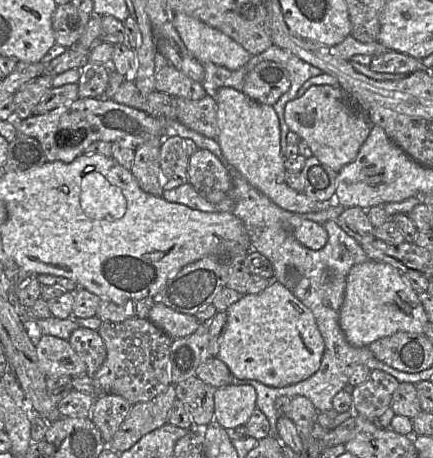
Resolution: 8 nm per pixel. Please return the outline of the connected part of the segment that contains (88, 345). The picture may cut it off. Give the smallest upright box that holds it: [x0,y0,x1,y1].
[68,326,106,379]

